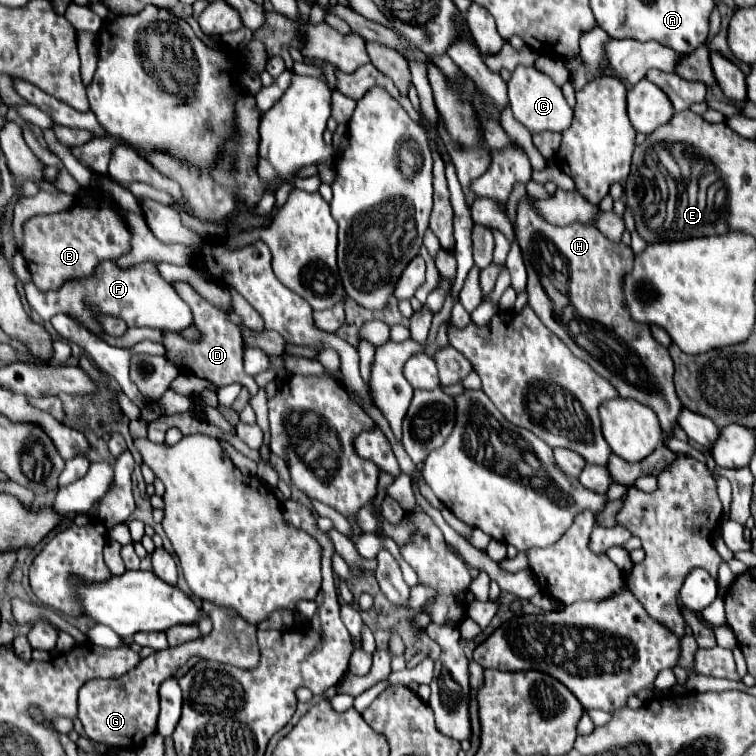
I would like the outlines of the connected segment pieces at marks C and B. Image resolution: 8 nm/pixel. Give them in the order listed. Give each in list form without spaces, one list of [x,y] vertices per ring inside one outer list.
[[[516,67],[512,79],[508,81],[508,99],[514,113],[514,119],[520,121],[528,131],[566,131],[572,123],[574,111],[566,103],[562,89],[544,73],[534,67]]]
[[[80,199],[76,201],[74,209],[66,209],[54,215],[36,215],[24,223],[23,233],[24,245],[20,245],[18,251],[22,253],[32,281],[40,291],[58,289],[70,277],[74,279],[90,275],[90,271],[94,271],[102,259],[118,259],[130,251],[130,231],[126,229],[126,221],[120,213],[116,213],[114,203],[108,199]]]

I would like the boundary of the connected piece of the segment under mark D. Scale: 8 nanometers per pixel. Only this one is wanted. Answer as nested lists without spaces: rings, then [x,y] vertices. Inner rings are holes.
[[[176,281],[174,283],[178,295],[182,295],[182,299],[186,299],[186,303],[190,303],[190,309],[194,311],[194,325],[200,329],[202,339],[198,343],[190,343],[186,339],[182,339],[178,333],[172,331],[164,331],[164,347],[168,349],[168,359],[172,363],[178,365],[178,355],[186,355],[186,359],[190,359],[190,363],[186,363],[186,367],[196,373],[196,377],[208,379],[210,383],[222,387],[222,385],[230,385],[230,383],[240,383],[248,390],[250,397],[259,390],[254,377],[244,373],[242,367],[242,351],[244,351],[244,343],[240,337],[240,329],[238,325],[230,323],[226,313],[222,313],[220,309],[216,309],[212,303],[208,303],[204,297],[200,297],[188,283],[184,281]]]

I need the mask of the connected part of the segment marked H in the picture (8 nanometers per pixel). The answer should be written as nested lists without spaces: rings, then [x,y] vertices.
[[[528,193],[518,201],[516,209],[516,221],[514,221],[514,233],[522,249],[522,259],[528,271],[528,305],[534,309],[534,313],[542,319],[542,323],[552,331],[558,333],[558,337],[570,347],[574,355],[584,359],[598,375],[608,379],[620,397],[636,399],[638,403],[644,403],[654,409],[658,415],[662,429],[672,433],[672,425],[678,419],[678,411],[682,407],[674,383],[672,383],[672,357],[664,345],[660,345],[652,333],[648,323],[634,323],[630,317],[630,311],[626,309],[624,299],[624,279],[634,267],[634,253],[624,243],[612,243],[606,239],[596,227],[574,223],[556,227],[548,223],[538,209],[534,207],[534,197]]]

